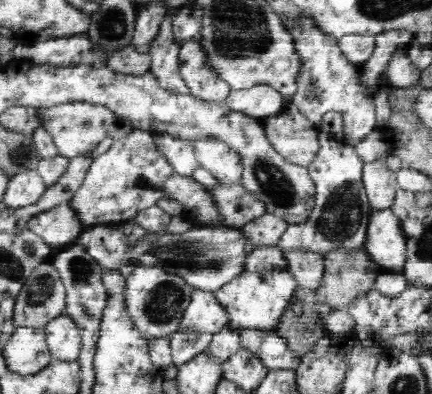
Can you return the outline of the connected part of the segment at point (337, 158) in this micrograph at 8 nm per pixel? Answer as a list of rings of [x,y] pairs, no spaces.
[[[326,112],[318,118],[317,154],[306,164],[309,178],[314,186],[314,204],[307,220],[289,223],[279,248],[305,248],[321,255],[337,246],[364,244],[370,222],[371,210],[362,183],[364,164],[354,153],[353,145],[345,141],[341,132],[342,116],[338,112]]]

